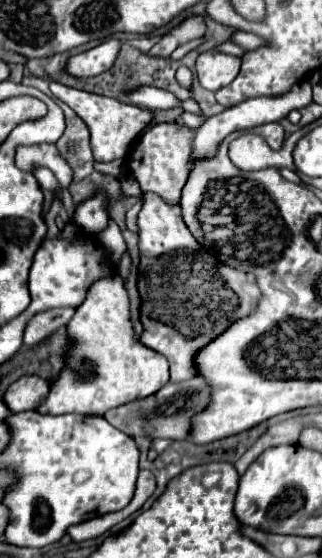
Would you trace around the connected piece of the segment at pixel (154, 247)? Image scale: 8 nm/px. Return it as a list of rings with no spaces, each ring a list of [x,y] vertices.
[[[145,194],[143,210],[139,212],[139,248],[141,248],[141,264],[139,264],[139,292],[141,292],[141,322],[145,332],[141,334],[141,342],[157,352],[161,352],[169,360],[171,382],[183,382],[195,376],[193,372],[193,354],[219,336],[231,322],[247,316],[253,308],[253,300],[241,290],[247,282],[247,274],[233,270],[221,264],[215,256],[207,254],[201,244],[187,230],[181,208],[165,204],[157,194]]]

